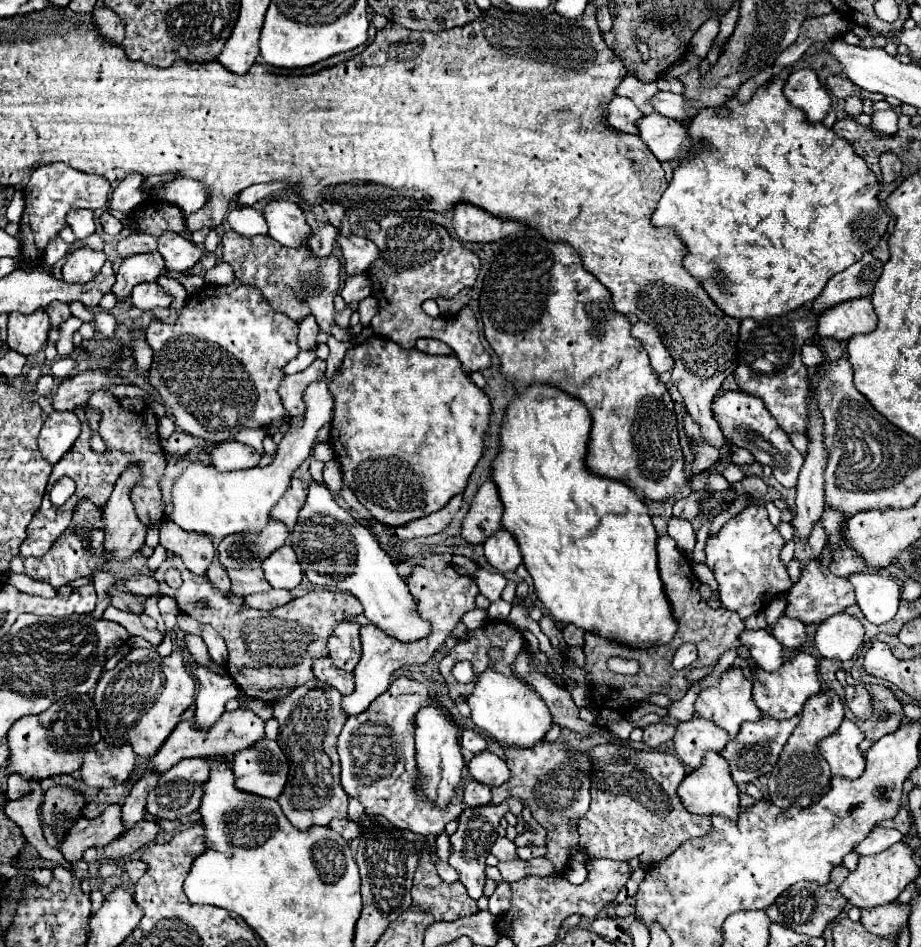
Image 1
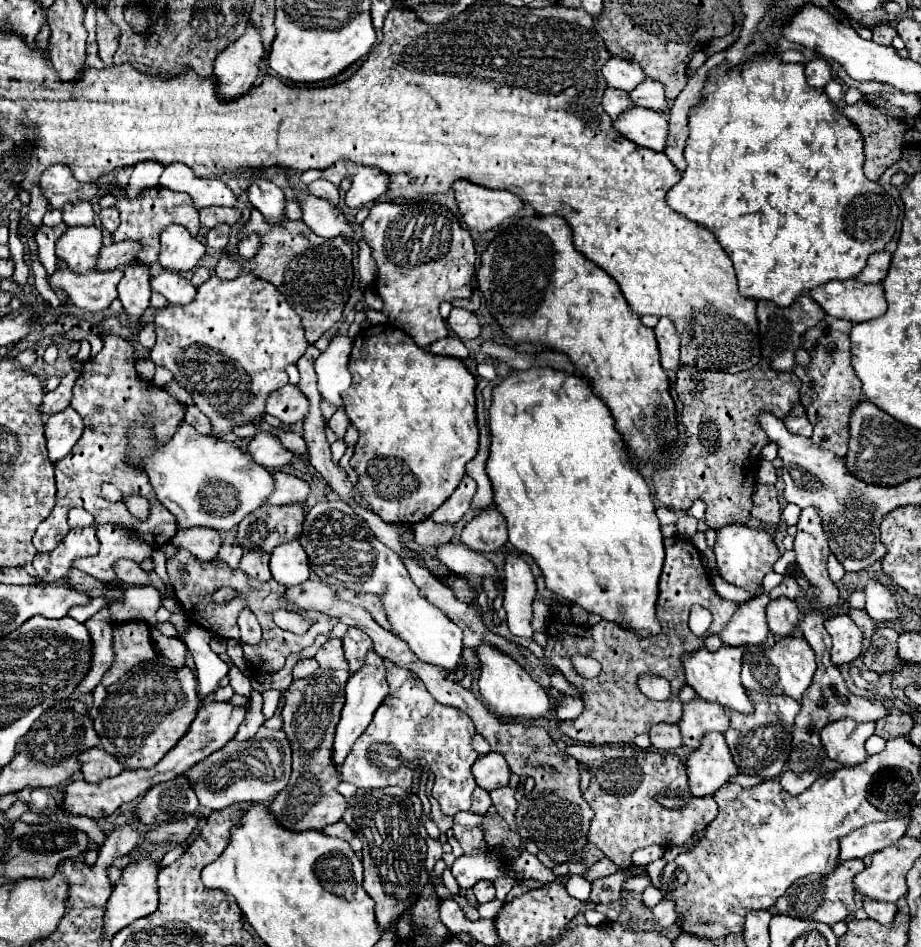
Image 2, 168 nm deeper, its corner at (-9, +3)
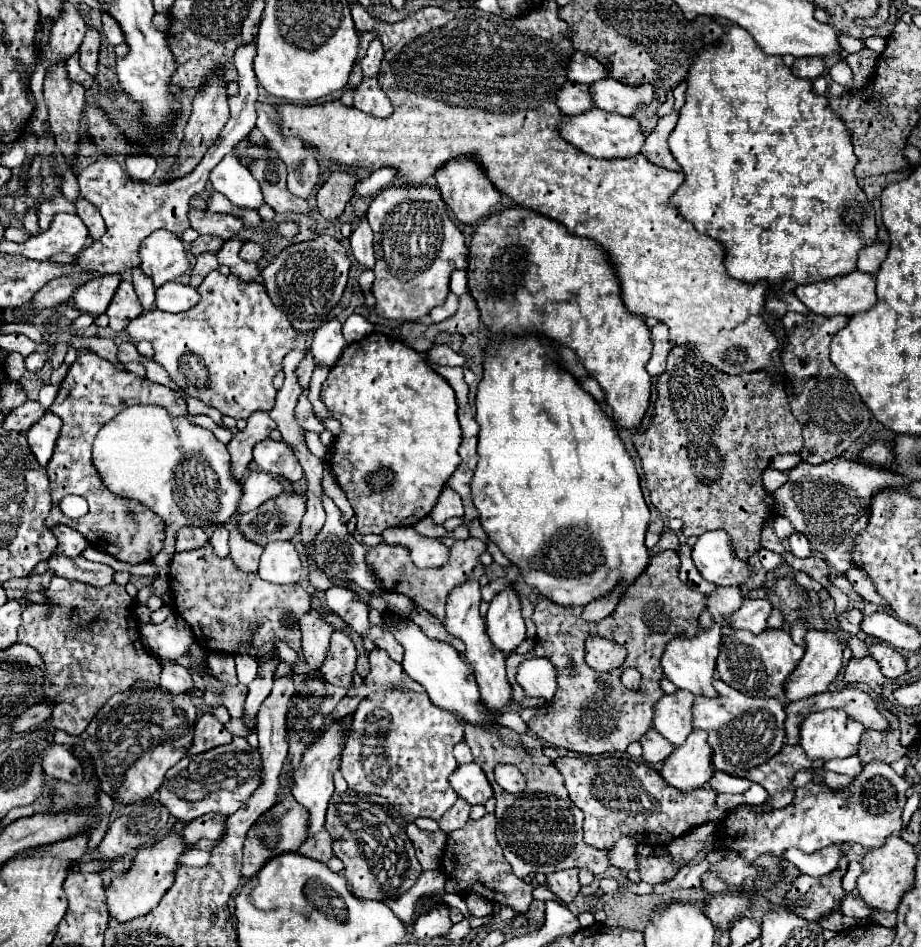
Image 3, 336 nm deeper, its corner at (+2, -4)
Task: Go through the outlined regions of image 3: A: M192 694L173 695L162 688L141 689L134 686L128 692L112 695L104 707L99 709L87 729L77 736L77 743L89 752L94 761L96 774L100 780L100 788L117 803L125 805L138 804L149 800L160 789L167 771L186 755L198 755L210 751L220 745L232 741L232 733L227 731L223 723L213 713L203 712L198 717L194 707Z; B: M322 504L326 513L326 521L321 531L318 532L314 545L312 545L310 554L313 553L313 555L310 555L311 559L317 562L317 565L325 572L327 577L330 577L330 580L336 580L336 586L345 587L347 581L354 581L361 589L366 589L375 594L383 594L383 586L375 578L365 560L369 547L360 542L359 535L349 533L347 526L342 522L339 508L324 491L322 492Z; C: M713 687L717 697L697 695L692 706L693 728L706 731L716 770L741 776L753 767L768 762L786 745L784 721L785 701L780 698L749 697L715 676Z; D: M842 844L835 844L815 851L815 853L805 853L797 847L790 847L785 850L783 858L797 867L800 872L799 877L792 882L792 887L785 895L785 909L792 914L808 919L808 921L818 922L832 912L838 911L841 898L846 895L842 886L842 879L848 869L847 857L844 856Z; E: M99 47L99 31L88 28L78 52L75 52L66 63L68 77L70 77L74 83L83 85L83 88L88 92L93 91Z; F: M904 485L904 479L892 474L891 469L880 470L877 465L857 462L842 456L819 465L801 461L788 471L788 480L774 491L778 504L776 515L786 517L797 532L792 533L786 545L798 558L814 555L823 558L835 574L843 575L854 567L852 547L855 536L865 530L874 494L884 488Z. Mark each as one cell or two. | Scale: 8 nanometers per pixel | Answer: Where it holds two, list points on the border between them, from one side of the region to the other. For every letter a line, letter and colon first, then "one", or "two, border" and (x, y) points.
A: two, border (198, 717), (194, 721), (192, 742), (186, 754)
B: one
C: one
D: two, border (843, 856), (839, 859), (836, 867), (827, 874), (821, 876), (800, 874)
E: two, border (78, 51), (78, 64), (93, 76)
F: two, border (797, 532), (799, 531), (808, 540), (815, 554)

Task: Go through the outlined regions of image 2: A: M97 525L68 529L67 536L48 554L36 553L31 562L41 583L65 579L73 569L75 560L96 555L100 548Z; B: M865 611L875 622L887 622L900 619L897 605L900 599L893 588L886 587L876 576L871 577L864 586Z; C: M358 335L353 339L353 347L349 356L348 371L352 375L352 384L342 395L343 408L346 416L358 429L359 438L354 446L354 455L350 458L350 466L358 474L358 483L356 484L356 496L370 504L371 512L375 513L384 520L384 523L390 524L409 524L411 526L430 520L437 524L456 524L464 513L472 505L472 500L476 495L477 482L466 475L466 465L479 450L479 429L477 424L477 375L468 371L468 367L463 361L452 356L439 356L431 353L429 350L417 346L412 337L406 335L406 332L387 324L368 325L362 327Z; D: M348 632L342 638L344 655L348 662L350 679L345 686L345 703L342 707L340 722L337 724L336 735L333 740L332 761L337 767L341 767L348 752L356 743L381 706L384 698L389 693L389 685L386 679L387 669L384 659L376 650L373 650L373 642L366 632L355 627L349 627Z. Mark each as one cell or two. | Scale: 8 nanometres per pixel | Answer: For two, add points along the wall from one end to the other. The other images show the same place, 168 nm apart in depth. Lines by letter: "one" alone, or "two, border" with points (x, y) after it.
A: one
B: one
C: two, border (465, 474), (455, 490), (428, 516)
D: two, border (372, 649), (366, 653), (361, 666), (351, 674)

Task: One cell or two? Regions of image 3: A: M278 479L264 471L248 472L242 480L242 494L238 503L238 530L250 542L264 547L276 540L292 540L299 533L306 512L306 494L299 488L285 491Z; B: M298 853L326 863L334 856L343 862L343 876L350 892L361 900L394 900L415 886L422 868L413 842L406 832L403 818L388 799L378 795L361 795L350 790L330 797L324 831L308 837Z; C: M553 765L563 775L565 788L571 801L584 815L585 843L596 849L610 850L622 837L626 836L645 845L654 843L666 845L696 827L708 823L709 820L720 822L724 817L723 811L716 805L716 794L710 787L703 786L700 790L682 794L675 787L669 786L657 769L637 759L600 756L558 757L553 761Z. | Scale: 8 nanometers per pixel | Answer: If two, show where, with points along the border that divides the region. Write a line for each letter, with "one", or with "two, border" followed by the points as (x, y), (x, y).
A: two, border (284, 490), (274, 498), (265, 500), (253, 510), (238, 515)
B: two, border (324, 831), (332, 839), (331, 848), (334, 855)
C: one

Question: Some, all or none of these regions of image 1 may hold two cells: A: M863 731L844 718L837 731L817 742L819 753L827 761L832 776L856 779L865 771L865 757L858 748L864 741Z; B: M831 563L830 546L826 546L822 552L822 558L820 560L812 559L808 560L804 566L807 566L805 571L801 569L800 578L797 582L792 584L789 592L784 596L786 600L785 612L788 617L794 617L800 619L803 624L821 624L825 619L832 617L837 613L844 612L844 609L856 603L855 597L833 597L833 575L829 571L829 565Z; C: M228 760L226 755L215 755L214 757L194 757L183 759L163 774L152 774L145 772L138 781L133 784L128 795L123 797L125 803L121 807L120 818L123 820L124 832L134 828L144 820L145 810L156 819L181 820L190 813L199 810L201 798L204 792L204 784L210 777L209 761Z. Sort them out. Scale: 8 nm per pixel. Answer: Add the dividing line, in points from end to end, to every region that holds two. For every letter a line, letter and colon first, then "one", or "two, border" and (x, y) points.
A: one
B: one
C: two, border (160, 774), (155, 785), (146, 795), (143, 804), (145, 809)

